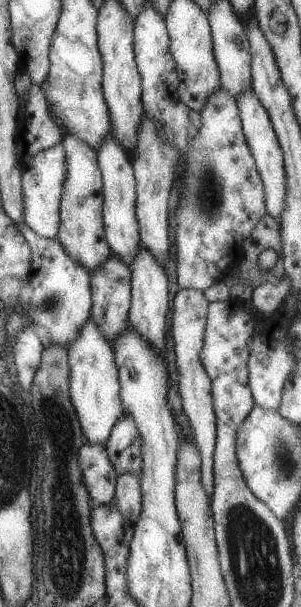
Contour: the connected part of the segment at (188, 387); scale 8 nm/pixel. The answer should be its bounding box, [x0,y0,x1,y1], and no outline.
[170,289,216,498]

